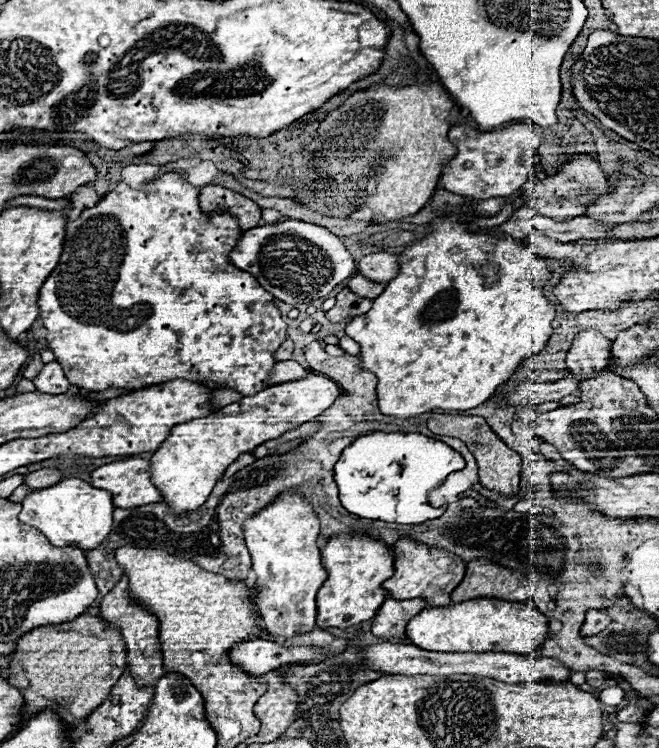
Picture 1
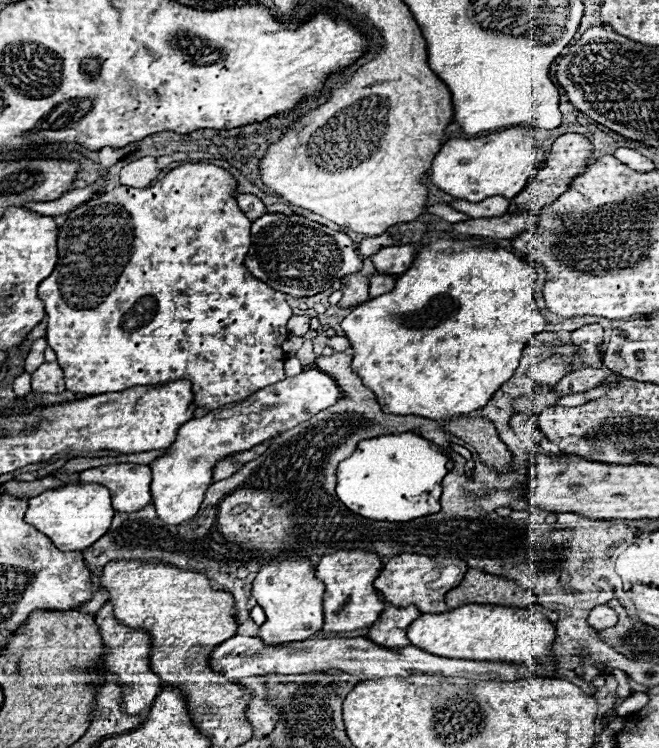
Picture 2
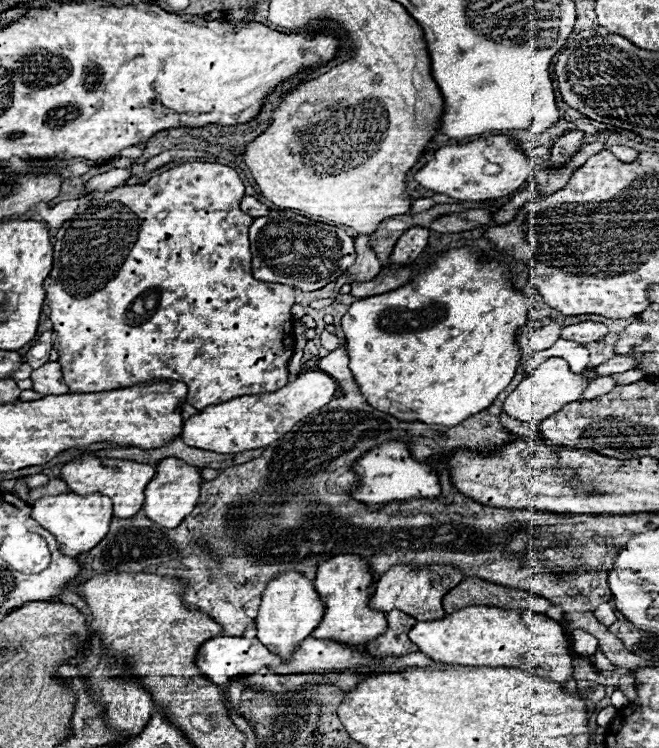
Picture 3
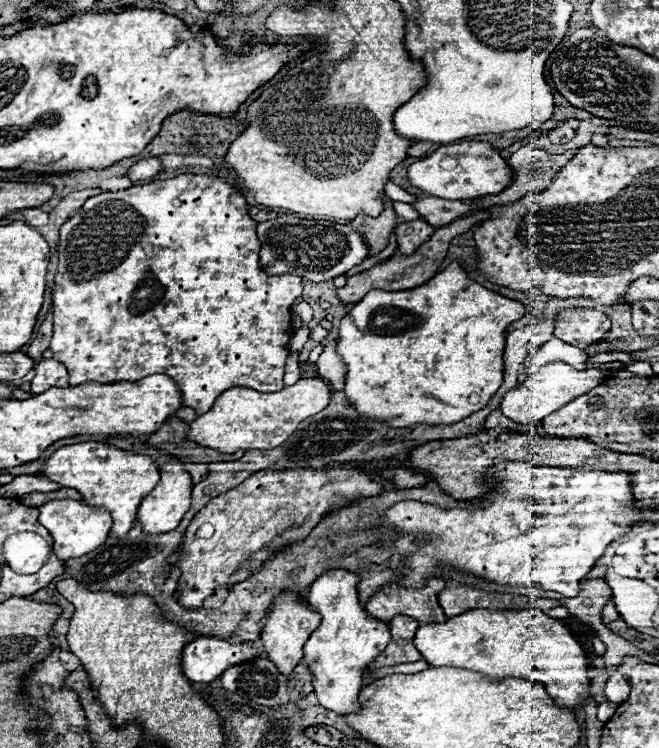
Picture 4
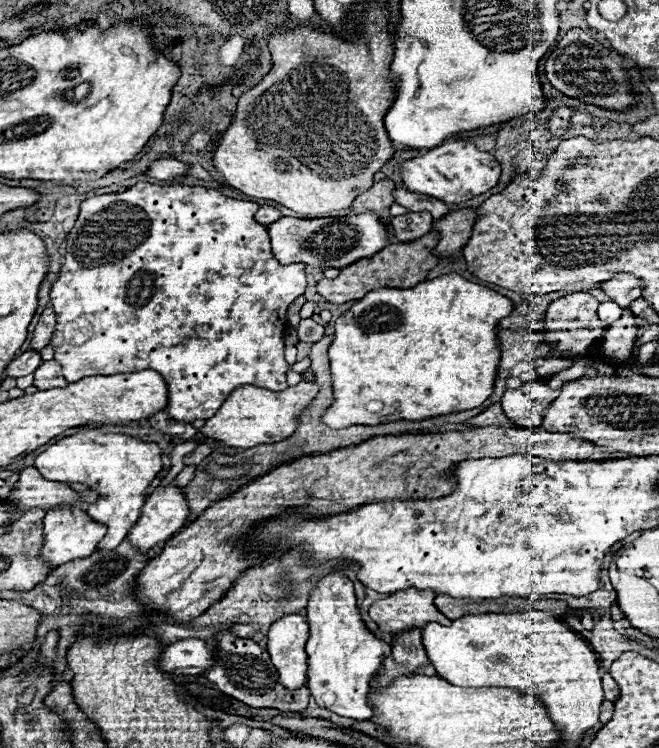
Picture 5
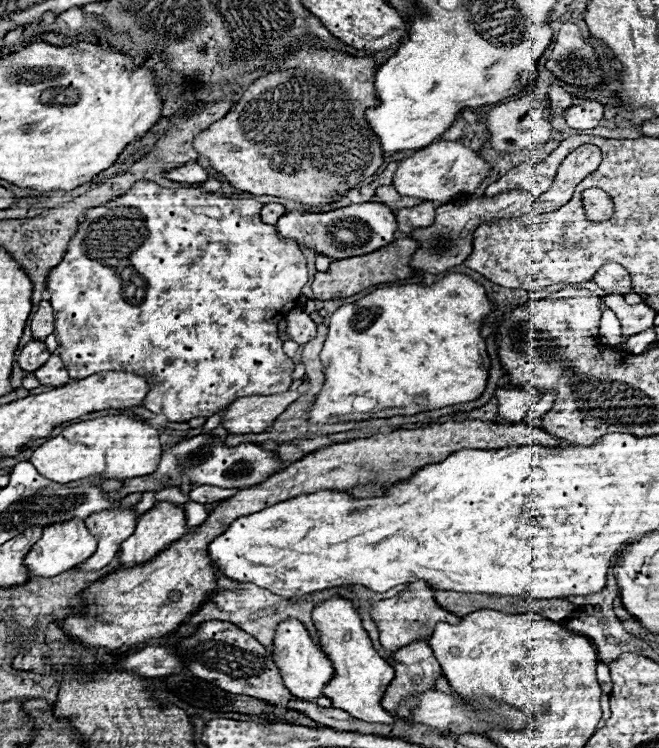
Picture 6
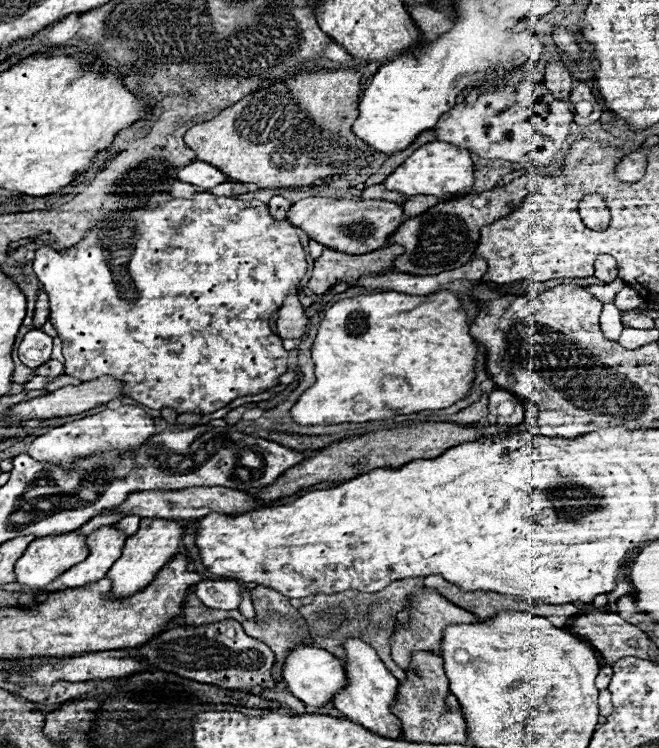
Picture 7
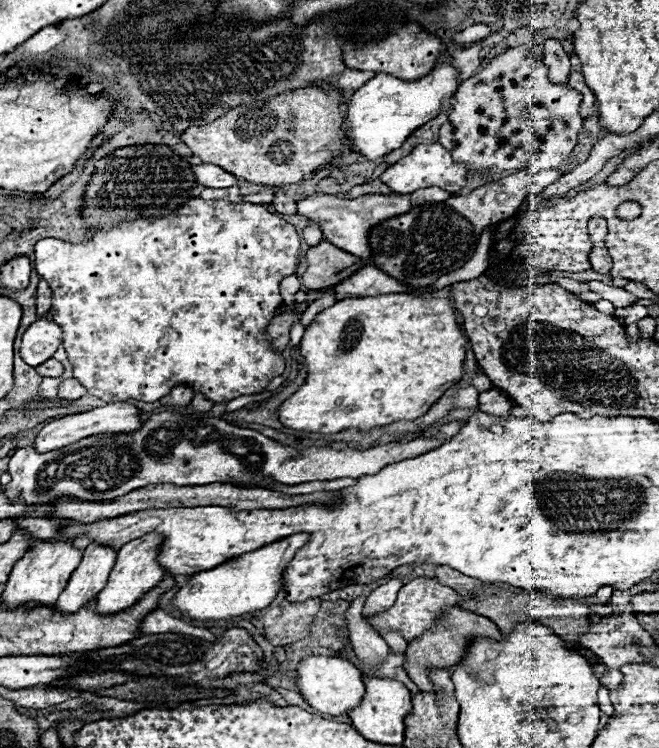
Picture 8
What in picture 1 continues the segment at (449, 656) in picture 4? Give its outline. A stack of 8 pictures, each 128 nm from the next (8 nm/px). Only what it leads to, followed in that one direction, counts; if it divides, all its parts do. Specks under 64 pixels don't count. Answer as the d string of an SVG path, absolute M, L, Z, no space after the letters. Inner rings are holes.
M474 598L444 608L424 608L408 626L406 636L414 646L430 652L512 652L530 654L548 636L548 618L532 604L498 598Z

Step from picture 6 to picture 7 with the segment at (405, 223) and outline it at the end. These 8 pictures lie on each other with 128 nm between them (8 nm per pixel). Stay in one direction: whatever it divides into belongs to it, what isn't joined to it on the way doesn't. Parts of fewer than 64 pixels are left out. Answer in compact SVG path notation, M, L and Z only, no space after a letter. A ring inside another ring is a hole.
M412 196L408 202L402 204L404 208L404 218L414 218L414 216L420 216L422 212L426 212L428 208L436 206L440 200L436 196Z

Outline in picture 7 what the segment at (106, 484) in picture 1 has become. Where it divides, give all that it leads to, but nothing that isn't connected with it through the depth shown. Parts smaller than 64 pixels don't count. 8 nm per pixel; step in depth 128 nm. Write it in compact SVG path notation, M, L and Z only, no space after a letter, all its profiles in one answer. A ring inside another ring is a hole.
M120 406L118 410L104 410L94 416L86 416L82 420L68 422L64 426L52 428L48 434L38 436L30 448L28 456L40 462L50 462L50 464L60 464L64 470L74 468L74 460L84 458L84 456L94 456L96 452L120 452L120 454L132 454L148 436L156 432L154 420L138 406ZM116 524L100 526L96 532L88 536L88 546L90 546L88 558L76 564L76 568L70 568L68 572L64 572L64 576L58 576L48 586L48 592L86 586L104 578L108 568L120 558L126 538L128 536L124 536L124 532L116 528Z

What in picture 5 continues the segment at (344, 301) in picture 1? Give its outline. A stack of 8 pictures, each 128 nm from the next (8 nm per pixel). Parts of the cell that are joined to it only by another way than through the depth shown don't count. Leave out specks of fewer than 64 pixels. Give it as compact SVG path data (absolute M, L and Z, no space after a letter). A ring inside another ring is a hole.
M382 180L382 182L376 182L372 190L360 194L353 203L350 212L352 214L359 214L365 210L372 210L374 214L380 216L380 220L386 224L388 232L392 234L392 226L390 226L390 206L394 204L394 182L392 180Z

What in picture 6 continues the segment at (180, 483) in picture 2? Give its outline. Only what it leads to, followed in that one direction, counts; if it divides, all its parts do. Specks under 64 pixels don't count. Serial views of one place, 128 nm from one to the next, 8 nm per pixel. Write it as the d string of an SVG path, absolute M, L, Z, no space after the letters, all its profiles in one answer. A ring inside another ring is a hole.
M304 384L300 390L288 390L270 396L242 396L226 408L220 426L224 426L230 434L266 432L272 422L276 422L276 416L280 416L288 404L296 402L304 394L306 386L308 384ZM156 502L146 514L142 514L138 518L136 532L128 540L124 540L124 544L122 544L122 558L120 558L122 566L124 568L132 568L136 564L152 560L156 554L160 554L164 548L168 548L174 540L182 538L184 532L188 532L184 506L182 504L174 504L174 502Z

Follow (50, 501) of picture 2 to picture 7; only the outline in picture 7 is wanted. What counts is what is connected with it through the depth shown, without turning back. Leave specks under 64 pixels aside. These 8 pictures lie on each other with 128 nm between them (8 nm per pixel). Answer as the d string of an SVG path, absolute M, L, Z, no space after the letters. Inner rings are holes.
M68 532L64 536L44 536L44 540L34 540L16 562L16 582L26 584L30 588L44 588L56 576L64 574L78 562L88 558L88 544L86 536L80 532Z

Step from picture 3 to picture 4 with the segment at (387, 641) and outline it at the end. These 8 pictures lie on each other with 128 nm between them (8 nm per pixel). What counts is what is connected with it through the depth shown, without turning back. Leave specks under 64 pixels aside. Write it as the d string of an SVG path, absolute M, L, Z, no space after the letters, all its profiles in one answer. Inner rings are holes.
M398 614L388 622L388 626L390 626L392 640L390 640L388 648L380 656L376 656L376 660L372 664L368 664L368 668L376 670L376 668L382 668L382 666L394 666L394 664L422 660L420 652L412 644L414 632L418 630L420 624L416 620L412 620L410 616Z

